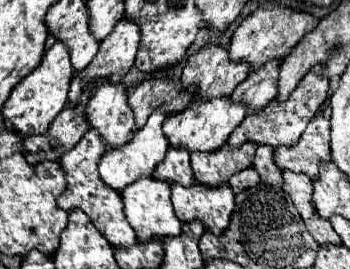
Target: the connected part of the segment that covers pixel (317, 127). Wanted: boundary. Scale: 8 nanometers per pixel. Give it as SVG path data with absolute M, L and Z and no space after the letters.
M316 115L308 123L296 145L274 151L274 161L280 169L306 173L310 179L316 179L318 163L324 159L330 159L330 119L324 115Z

